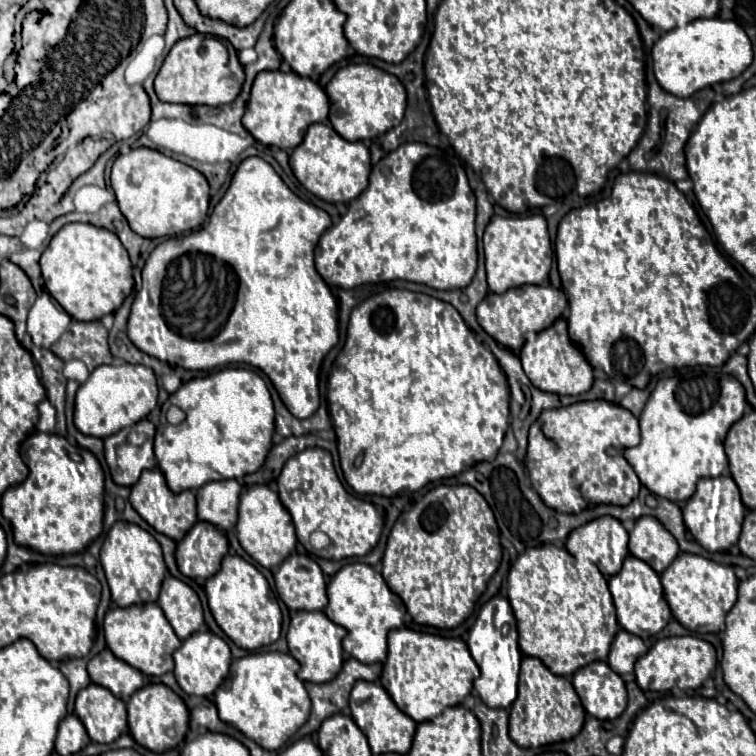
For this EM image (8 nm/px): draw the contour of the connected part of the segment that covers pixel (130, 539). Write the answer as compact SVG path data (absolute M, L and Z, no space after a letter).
M116 521L104 539L100 561L106 573L110 591L112 591L112 601L118 607L152 603L158 599L162 579L166 577L166 565L164 565L162 549L158 541L148 531L140 529L134 523Z

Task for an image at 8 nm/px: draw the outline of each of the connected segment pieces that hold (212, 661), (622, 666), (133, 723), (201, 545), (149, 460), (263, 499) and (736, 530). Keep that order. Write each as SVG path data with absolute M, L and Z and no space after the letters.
M206 631L206 633L194 633L186 641L182 641L182 647L174 651L173 659L176 663L173 673L176 675L178 685L182 687L182 691L188 695L210 697L210 695L214 695L214 691L220 687L220 683L228 675L232 655L230 655L230 649L224 639Z
M618 631L616 639L612 641L610 647L610 655L608 655L608 665L618 673L632 673L634 671L634 663L638 657L642 657L646 653L646 645L642 639L638 639L636 635L630 635L628 631Z
M162 683L144 685L130 697L130 701L126 703L126 709L128 709L130 735L144 749L154 751L154 753L166 753L166 751L176 749L180 741L184 741L186 731L188 731L190 711L184 705L184 701L170 687Z
M198 521L177 543L176 563L184 577L208 579L220 571L220 561L226 553L226 537L214 525Z
M142 419L130 429L122 429L104 439L104 455L116 485L132 487L144 469L156 467L154 455L156 427Z
M252 485L242 491L236 533L242 549L266 569L276 569L296 549L296 533L290 513L282 507L278 495L266 485Z
M726 475L716 479L700 479L696 495L690 497L684 505L684 523L688 531L710 553L726 551L730 545L738 541L742 519L744 519L744 505L740 501L740 491L734 479Z

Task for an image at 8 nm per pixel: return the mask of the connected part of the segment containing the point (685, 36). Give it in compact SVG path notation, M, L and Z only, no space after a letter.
M696 19L664 33L652 49L653 70L664 91L690 97L696 91L738 77L752 63L752 43L734 21Z

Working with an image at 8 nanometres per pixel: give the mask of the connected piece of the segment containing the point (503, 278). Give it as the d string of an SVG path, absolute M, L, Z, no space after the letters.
M494 215L484 231L484 255L488 287L494 293L504 293L522 285L548 283L548 271L552 265L552 243L544 215L528 217L498 217Z

